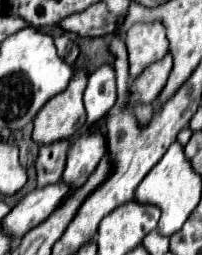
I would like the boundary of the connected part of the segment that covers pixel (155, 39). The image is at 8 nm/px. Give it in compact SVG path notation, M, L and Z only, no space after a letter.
M160 22L134 24L126 32L126 50L130 62L130 78L138 78L146 66L166 56L168 38L164 26Z

